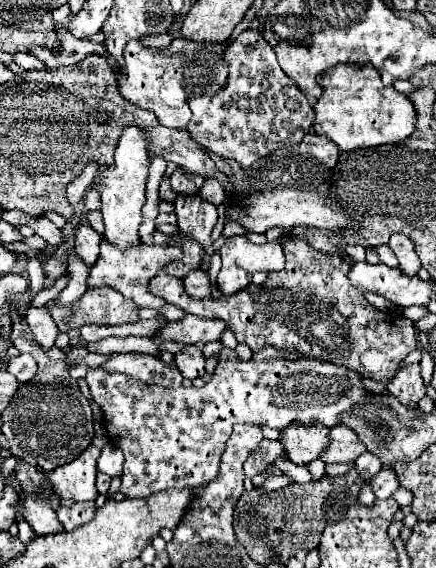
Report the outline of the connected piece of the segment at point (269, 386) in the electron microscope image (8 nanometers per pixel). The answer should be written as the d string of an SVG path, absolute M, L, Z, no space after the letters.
M221 347L217 355L217 369L209 383L201 389L197 387L179 387L167 389L151 383L143 383L129 375L121 373L103 373L101 369L87 369L87 383L91 389L91 397L101 407L103 423L109 433L109 439L121 447L125 455L123 465L123 483L121 493L127 499L149 497L151 493L175 487L203 487L219 473L219 461L225 451L225 443L233 433L233 425L237 423L253 423L267 425L279 431L285 431L291 423L323 423L325 427L341 425L339 415L343 411L355 411L355 407L363 407L373 403L377 395L365 389L363 377L347 367L339 367L335 363L323 359L301 359L293 351L279 351L275 347L265 347L263 351L253 353L249 361L237 357L237 353L229 347Z

